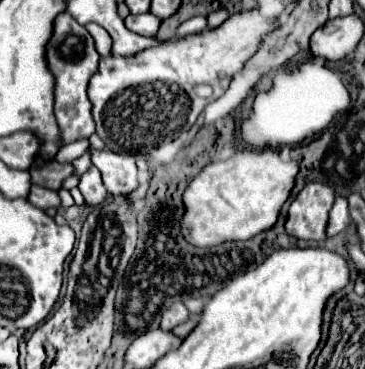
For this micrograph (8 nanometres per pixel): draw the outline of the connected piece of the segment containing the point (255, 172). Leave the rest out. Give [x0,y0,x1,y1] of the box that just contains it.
[181,150,297,248]

